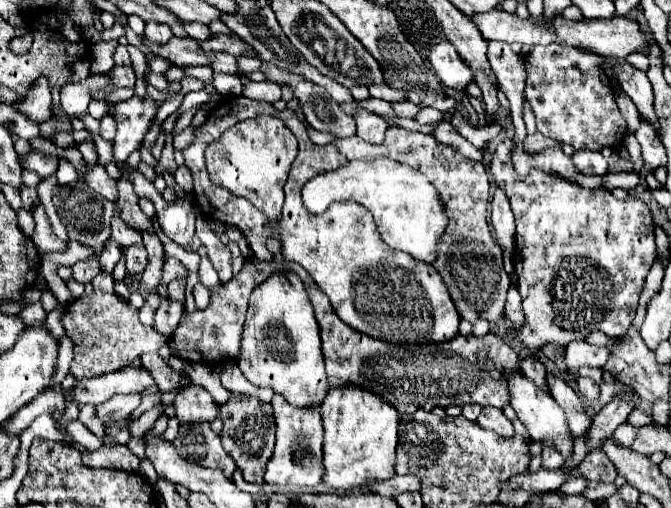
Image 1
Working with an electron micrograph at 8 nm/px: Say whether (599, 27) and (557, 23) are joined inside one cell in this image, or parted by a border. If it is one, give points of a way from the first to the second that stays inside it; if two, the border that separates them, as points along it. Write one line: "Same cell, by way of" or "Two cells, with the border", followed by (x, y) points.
Same cell, by way of (578, 27)

